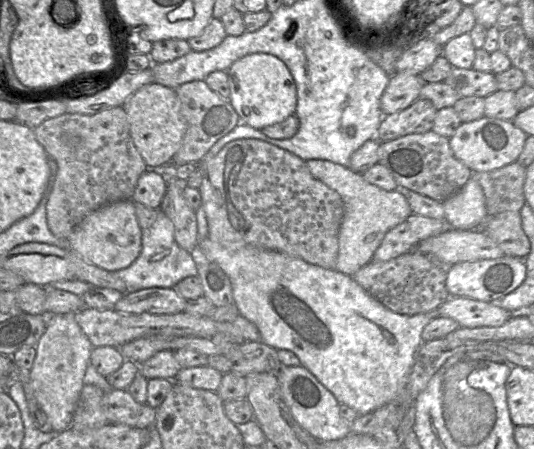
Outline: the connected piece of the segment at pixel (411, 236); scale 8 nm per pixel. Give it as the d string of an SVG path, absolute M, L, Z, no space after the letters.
M412 214L385 234L372 261L385 262L410 252L419 242L440 234L447 228L451 227L445 220Z

